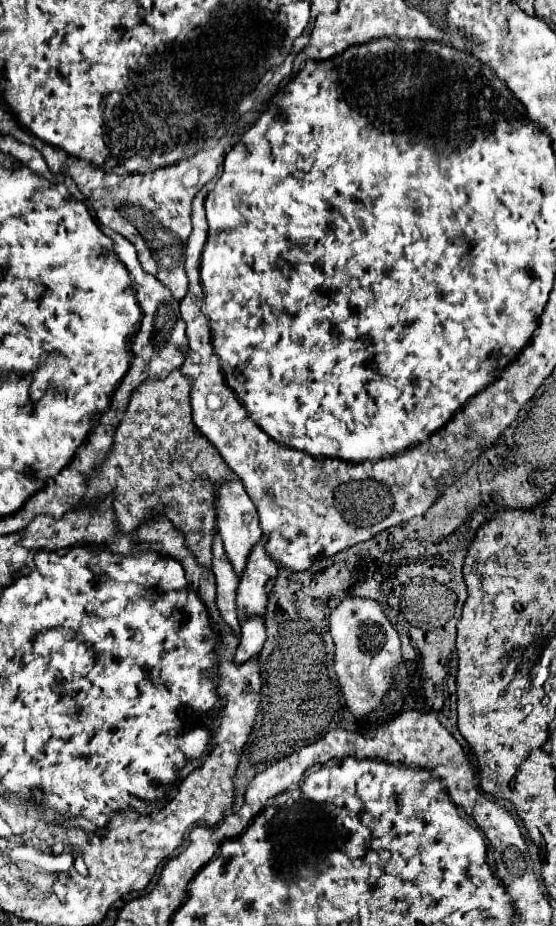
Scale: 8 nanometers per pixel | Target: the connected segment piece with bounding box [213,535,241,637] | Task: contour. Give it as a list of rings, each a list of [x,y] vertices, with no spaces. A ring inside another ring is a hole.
[[[219,535],[213,541],[213,573],[217,579],[217,609],[221,611],[221,617],[225,623],[233,629],[233,635],[239,637],[239,619],[235,613],[235,591],[239,585],[239,579],[235,577],[235,571],[231,569],[231,563],[227,561],[227,555],[223,553],[223,543],[219,541]]]

